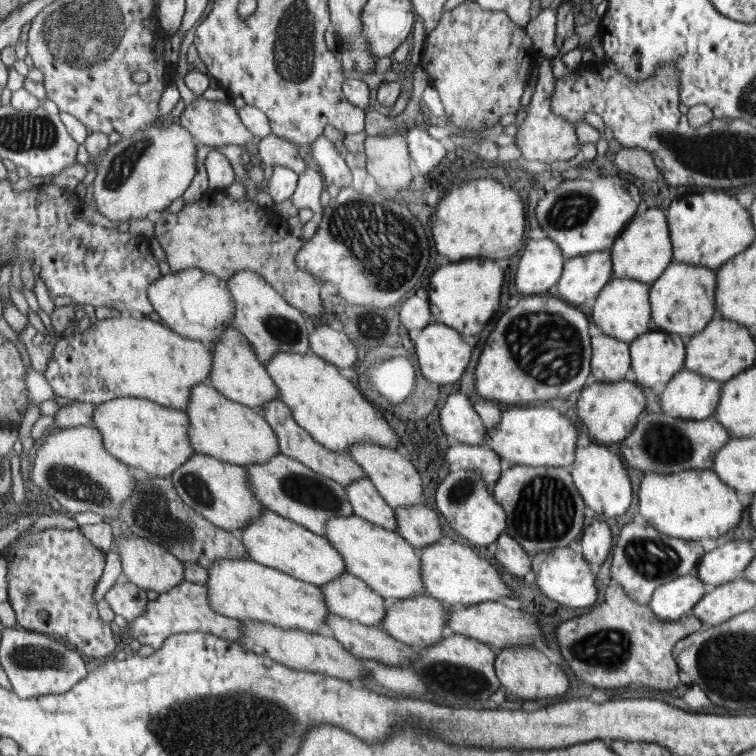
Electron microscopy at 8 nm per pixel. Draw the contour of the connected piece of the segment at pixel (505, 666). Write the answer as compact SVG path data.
M508 647L496 650L496 673L501 677L502 686L524 700L537 700L546 696L564 694L568 690L568 678L552 664L540 650L534 647Z

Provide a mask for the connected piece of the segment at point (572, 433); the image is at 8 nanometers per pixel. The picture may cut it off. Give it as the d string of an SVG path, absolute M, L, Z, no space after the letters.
M516 408L504 410L502 420L490 430L490 440L486 445L494 450L502 460L510 464L530 467L568 467L574 462L578 432L574 422L558 414L554 408Z

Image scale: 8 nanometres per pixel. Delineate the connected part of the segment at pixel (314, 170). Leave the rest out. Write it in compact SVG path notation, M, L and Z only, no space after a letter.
M310 163L304 174L299 173L296 190L292 194L292 202L296 208L310 208L314 212L322 212L320 196L326 188L324 177L320 174L316 164Z

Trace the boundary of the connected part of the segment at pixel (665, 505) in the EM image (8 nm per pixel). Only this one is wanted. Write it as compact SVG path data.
M702 467L680 471L673 473L672 476L652 472L648 476L644 476L644 480L640 482L640 488L638 488L638 514L642 516L644 523L653 525L666 536L679 539L700 541L702 538L716 539L724 536L732 528L736 528L743 511L737 492L730 489L730 486L726 485L712 468Z

